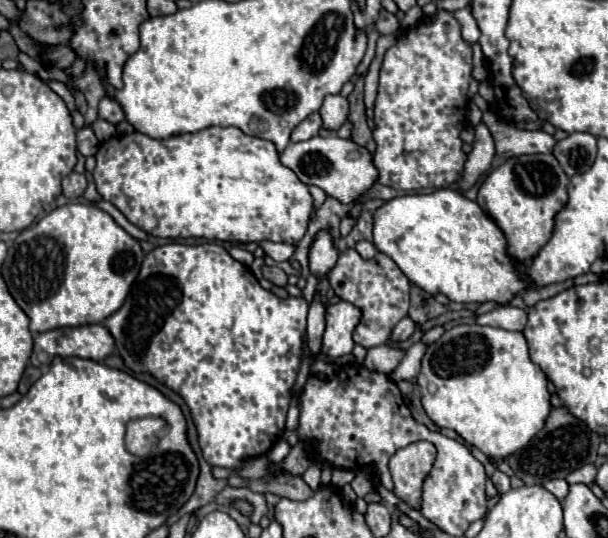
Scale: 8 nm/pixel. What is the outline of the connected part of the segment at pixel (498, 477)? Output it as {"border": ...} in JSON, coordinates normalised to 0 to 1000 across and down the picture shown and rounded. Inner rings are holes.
{"border":[[[814,874],[814,877],[811,877],[811,885],[808,885],[808,892],[811,892],[811,900],[814,900],[817,914],[831,918],[834,911],[840,911],[840,892],[837,892],[837,885],[834,885],[834,881],[827,881],[824,874]]]}

